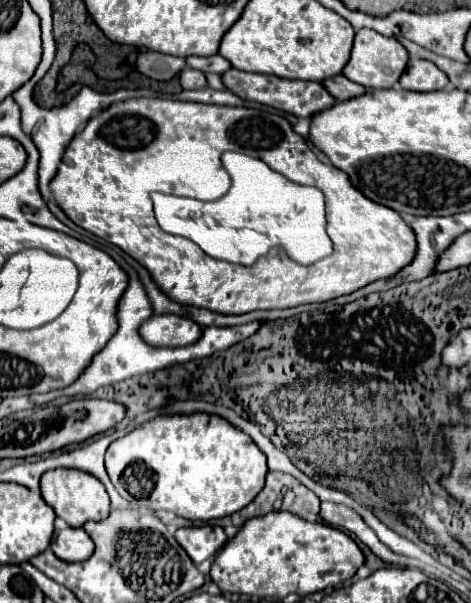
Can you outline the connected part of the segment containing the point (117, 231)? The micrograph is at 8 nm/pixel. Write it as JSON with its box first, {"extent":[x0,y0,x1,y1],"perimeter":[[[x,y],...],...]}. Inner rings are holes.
{"extent":[51,98,415,314],"perimeter":[[[135,98],[111,104],[99,116],[91,118],[85,130],[71,140],[59,166],[59,172],[51,182],[53,196],[57,198],[63,212],[77,226],[125,250],[131,258],[135,258],[141,266],[149,270],[155,284],[171,300],[187,306],[207,308],[219,314],[245,314],[253,310],[295,308],[309,302],[327,302],[351,294],[375,280],[395,276],[399,268],[405,268],[415,258],[415,232],[401,218],[401,214],[367,200],[359,190],[355,190],[355,186],[351,184],[351,180],[347,180],[347,174],[343,170],[319,162],[319,158],[307,146],[305,138],[299,136],[283,116],[255,108],[197,104],[199,102],[179,102],[163,98]],[[227,150],[237,150],[241,154],[261,158],[275,172],[283,172],[289,180],[321,188],[325,194],[327,234],[335,244],[333,254],[311,266],[297,266],[283,254],[267,254],[259,258],[253,266],[241,266],[209,258],[191,240],[163,232],[153,216],[151,192],[187,196],[205,202],[217,200],[231,186],[227,170],[221,164],[221,154]]]}

